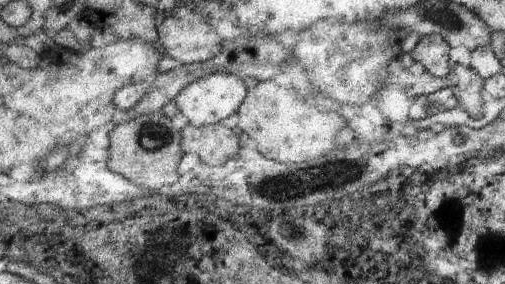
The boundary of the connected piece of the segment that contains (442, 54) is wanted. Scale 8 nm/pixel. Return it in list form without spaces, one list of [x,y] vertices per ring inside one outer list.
[[[436,34],[426,35],[421,37],[410,55],[414,61],[420,62],[434,76],[448,77],[452,49],[442,36]]]

